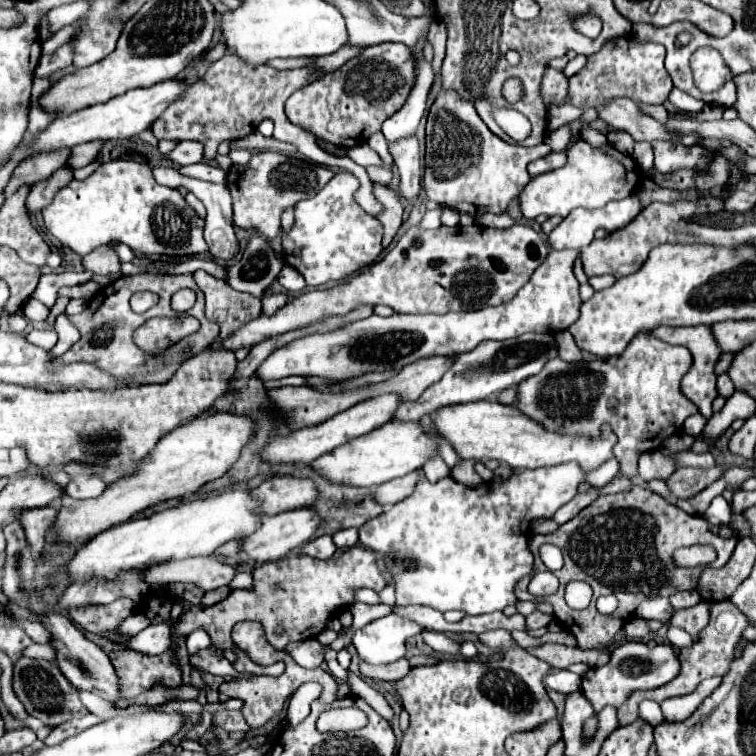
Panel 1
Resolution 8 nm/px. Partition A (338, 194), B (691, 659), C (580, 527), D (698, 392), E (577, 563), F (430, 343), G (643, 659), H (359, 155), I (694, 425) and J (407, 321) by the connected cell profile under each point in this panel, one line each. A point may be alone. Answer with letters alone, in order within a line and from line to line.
A
B
C E
D
F J
G
H
I

